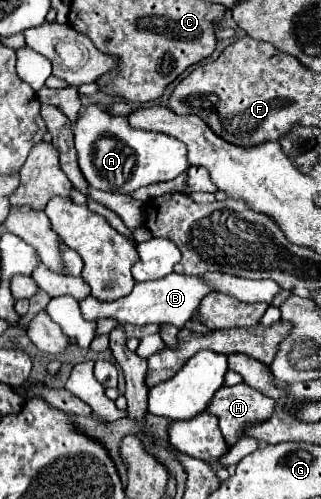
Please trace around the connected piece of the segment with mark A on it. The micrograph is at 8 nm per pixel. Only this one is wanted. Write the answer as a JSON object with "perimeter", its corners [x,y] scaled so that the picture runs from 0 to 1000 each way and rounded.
{"perimeter":[[[274,210],[249,222],[243,238],[224,246],[249,343],[274,371],[349,383],[405,387],[474,367],[530,363],[573,347],[586,335],[579,291],[517,267],[474,267],[424,259],[399,246],[399,234],[343,230],[318,210]]]}

